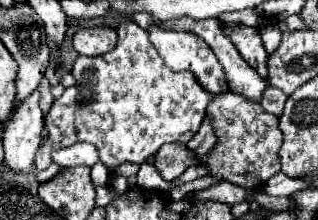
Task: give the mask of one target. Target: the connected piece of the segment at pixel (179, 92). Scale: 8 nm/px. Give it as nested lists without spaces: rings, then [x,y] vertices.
[[[130,21],[122,23],[118,27],[116,49],[100,57],[80,55],[74,63],[72,75],[78,79],[76,87],[68,87],[44,117],[48,139],[36,153],[38,171],[52,163],[50,153],[54,149],[86,141],[100,149],[100,159],[108,165],[110,171],[124,161],[141,165],[137,186],[143,190],[166,192],[208,174],[204,165],[192,166],[176,181],[168,183],[153,165],[142,164],[146,157],[152,157],[164,143],[176,141],[186,145],[198,133],[206,115],[206,107],[212,101],[212,95],[206,93],[202,85],[198,85],[192,73],[174,73],[164,65],[142,27]]]

